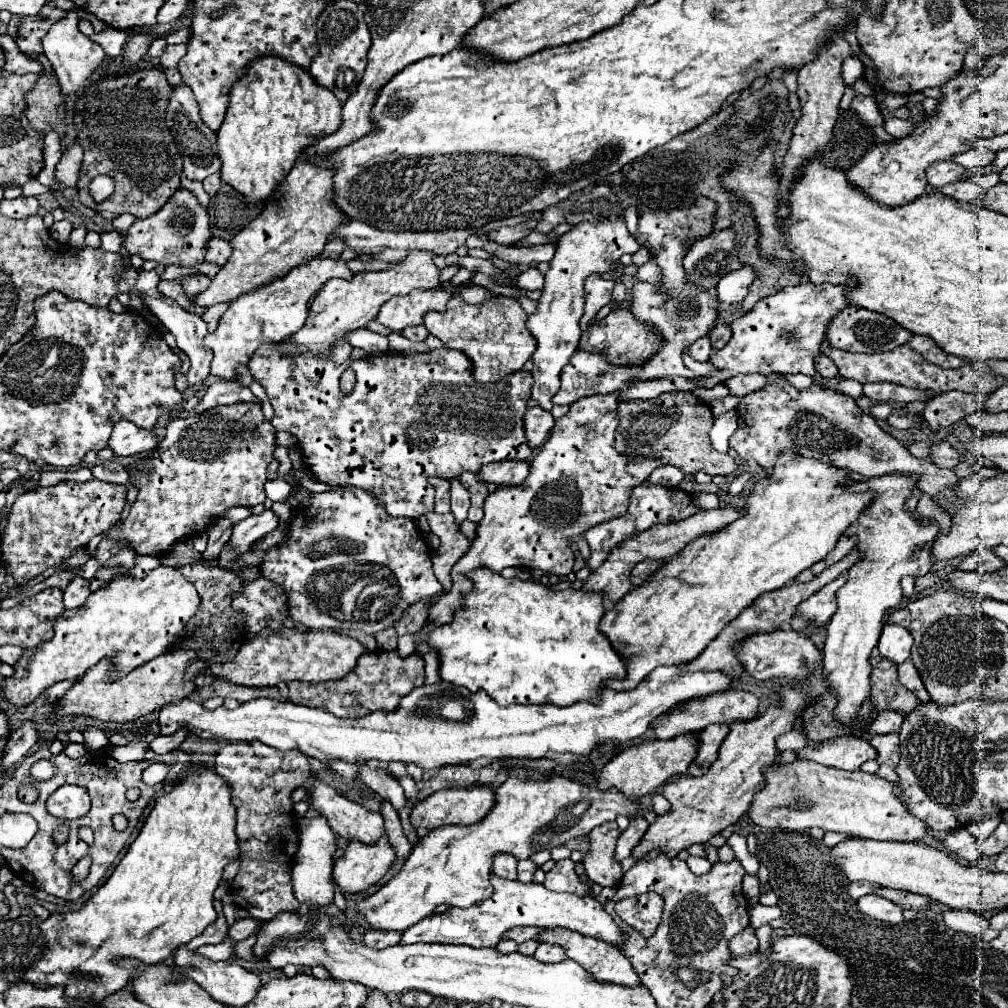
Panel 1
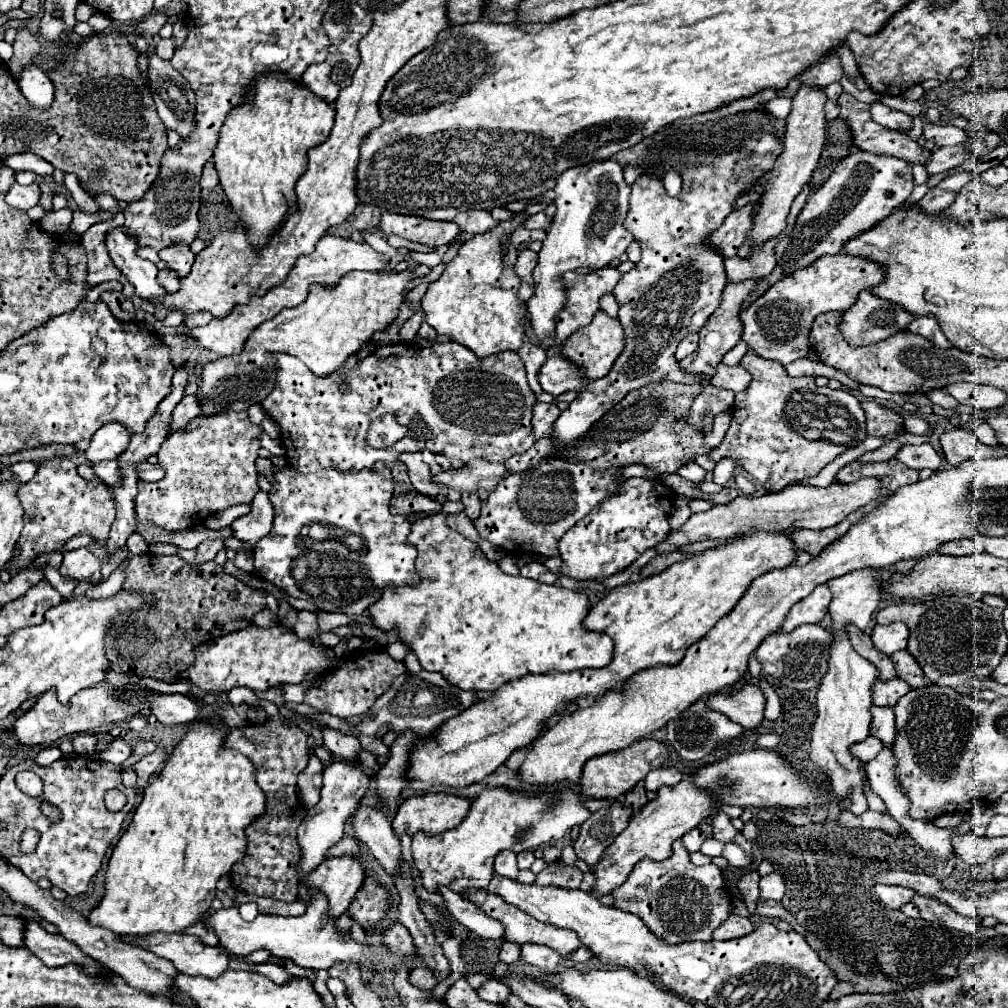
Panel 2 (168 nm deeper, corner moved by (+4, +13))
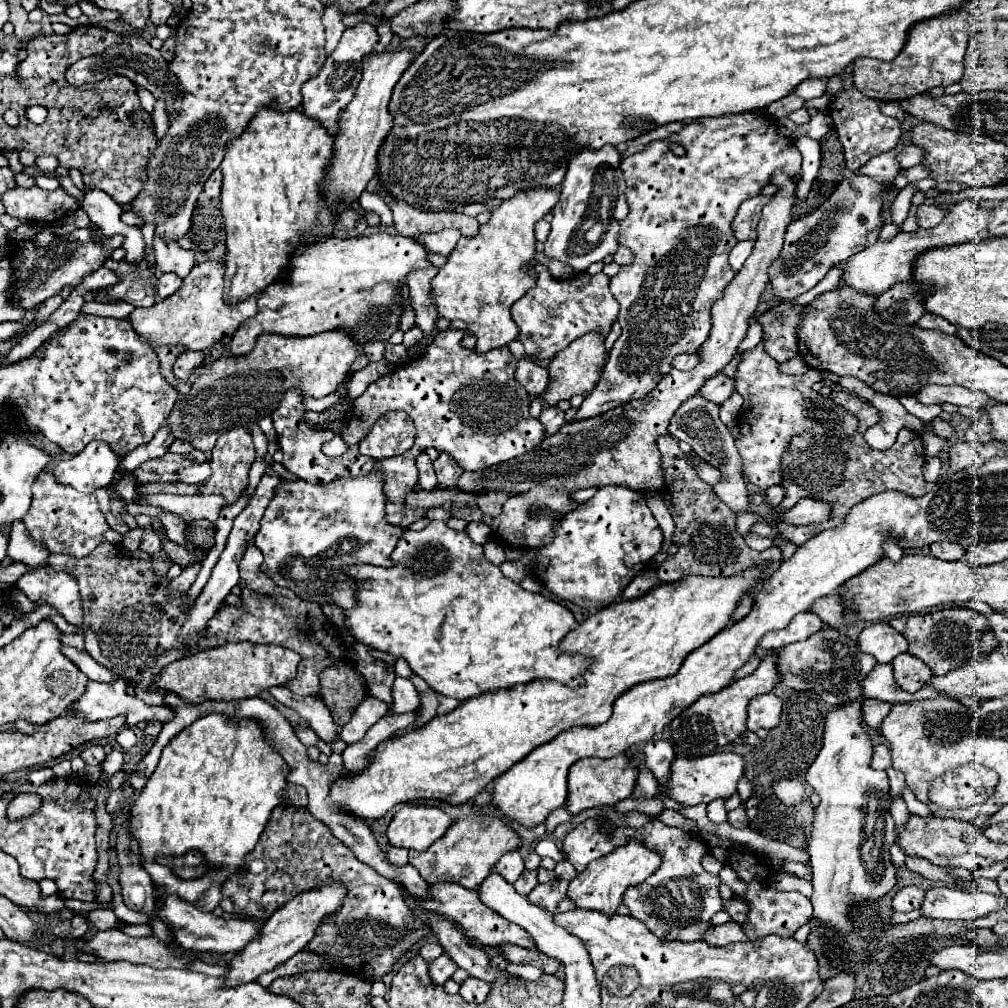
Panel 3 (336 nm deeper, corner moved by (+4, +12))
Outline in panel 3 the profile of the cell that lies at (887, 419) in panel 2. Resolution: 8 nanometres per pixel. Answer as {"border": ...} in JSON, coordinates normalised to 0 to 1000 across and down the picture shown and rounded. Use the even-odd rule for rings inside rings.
{"border":[[[837,387],[825,389],[825,395],[833,399],[837,405],[841,405],[849,415],[853,417],[853,427],[849,433],[845,433],[841,438],[833,438],[831,435],[806,435],[804,431],[790,433],[786,437],[786,442],[782,450],[778,450],[778,478],[780,494],[776,496],[776,502],[786,502],[786,498],[794,496],[796,492],[823,492],[825,494],[825,514],[821,518],[815,518],[813,522],[782,522],[780,518],[774,518],[770,526],[774,526],[776,534],[782,534],[784,538],[790,538],[790,542],[796,542],[800,536],[808,534],[810,530],[833,522],[843,504],[859,496],[861,492],[867,492],[871,488],[877,488],[879,484],[889,484],[893,488],[915,492],[919,490],[921,482],[915,472],[915,460],[917,460],[917,446],[913,431],[905,427],[893,427],[891,435],[885,444],[881,446],[867,446],[859,440],[857,429],[873,417],[871,407],[857,399],[855,395],[841,391]]]}

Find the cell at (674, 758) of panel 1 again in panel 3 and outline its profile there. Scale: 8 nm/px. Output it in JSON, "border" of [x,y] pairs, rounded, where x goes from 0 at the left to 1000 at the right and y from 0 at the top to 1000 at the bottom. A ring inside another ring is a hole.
{"border":[[[621,748],[609,752],[577,752],[571,756],[563,768],[563,796],[562,802],[565,808],[573,808],[581,802],[609,800],[613,794],[625,792],[633,774],[633,762],[627,752]]]}

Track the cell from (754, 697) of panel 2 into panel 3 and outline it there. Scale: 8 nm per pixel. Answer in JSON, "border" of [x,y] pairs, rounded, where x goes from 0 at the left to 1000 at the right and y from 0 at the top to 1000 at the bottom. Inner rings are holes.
{"border":[[[754,688],[748,690],[742,698],[742,724],[750,726],[752,722],[768,722],[774,716],[776,696],[770,688]]]}

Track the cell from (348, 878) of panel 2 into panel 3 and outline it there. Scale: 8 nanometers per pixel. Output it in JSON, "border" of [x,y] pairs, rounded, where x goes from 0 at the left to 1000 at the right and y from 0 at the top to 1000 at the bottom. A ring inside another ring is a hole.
{"border":[[[329,875],[325,879],[302,883],[296,889],[292,889],[288,895],[284,895],[280,901],[276,901],[264,913],[262,927],[258,927],[258,931],[254,931],[254,935],[250,935],[250,938],[246,938],[246,942],[238,942],[238,946],[234,946],[228,952],[230,962],[224,968],[228,978],[236,978],[238,974],[250,974],[256,968],[260,968],[260,966],[272,962],[274,958],[282,956],[286,950],[290,950],[298,942],[302,942],[306,938],[306,935],[313,929],[313,923],[319,917],[319,913],[323,913],[325,909],[333,907],[339,901],[341,891],[343,891],[341,877]]]}

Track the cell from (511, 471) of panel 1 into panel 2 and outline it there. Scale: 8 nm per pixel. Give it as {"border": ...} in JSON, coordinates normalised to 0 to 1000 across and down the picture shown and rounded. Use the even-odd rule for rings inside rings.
{"border":[[[470,455],[458,465],[438,467],[429,473],[429,477],[437,483],[450,485],[454,489],[474,489],[476,485],[488,487],[502,469],[498,459],[486,459],[480,455]]]}

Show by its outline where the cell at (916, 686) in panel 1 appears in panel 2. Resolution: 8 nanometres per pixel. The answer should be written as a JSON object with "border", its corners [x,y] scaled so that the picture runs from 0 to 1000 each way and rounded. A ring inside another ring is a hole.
{"border":[[[891,646],[885,652],[885,658],[889,662],[889,668],[893,674],[897,674],[905,684],[917,682],[917,668],[913,664],[913,660],[907,656],[907,652],[901,646]]]}

